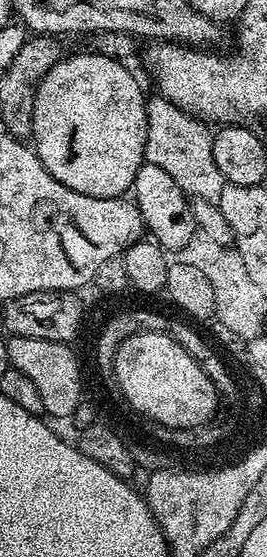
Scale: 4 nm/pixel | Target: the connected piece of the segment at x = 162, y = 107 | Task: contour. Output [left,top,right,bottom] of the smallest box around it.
[145,94,226,201]

